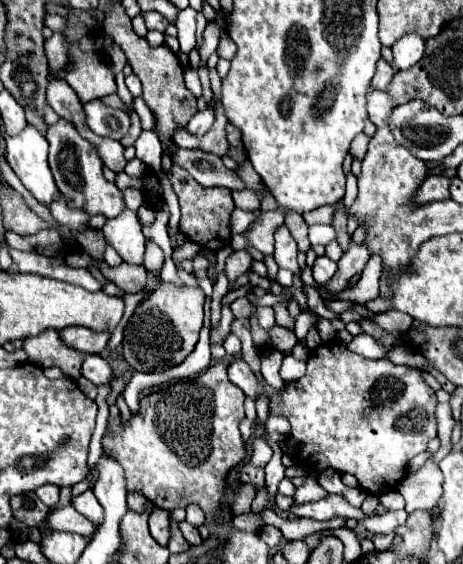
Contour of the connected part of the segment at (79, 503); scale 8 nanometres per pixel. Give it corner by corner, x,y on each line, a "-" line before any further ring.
86,490
86,492
78,494
78,496
74,496
74,498
72,498
72,506
74,506
82,516
86,516
86,518
94,524
96,530
98,530
100,524
104,522
104,510
102,510
102,506
100,506
100,502
96,500
96,496
94,496
92,490

